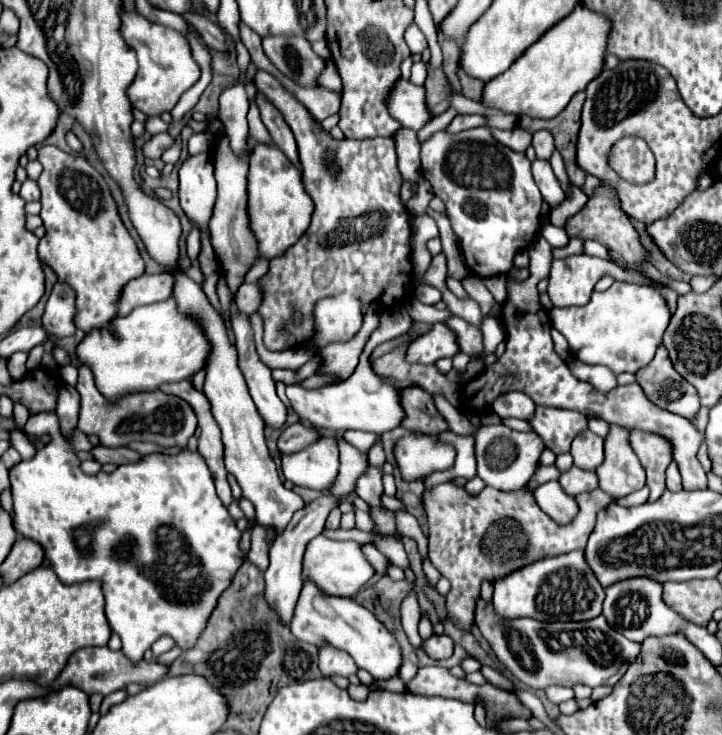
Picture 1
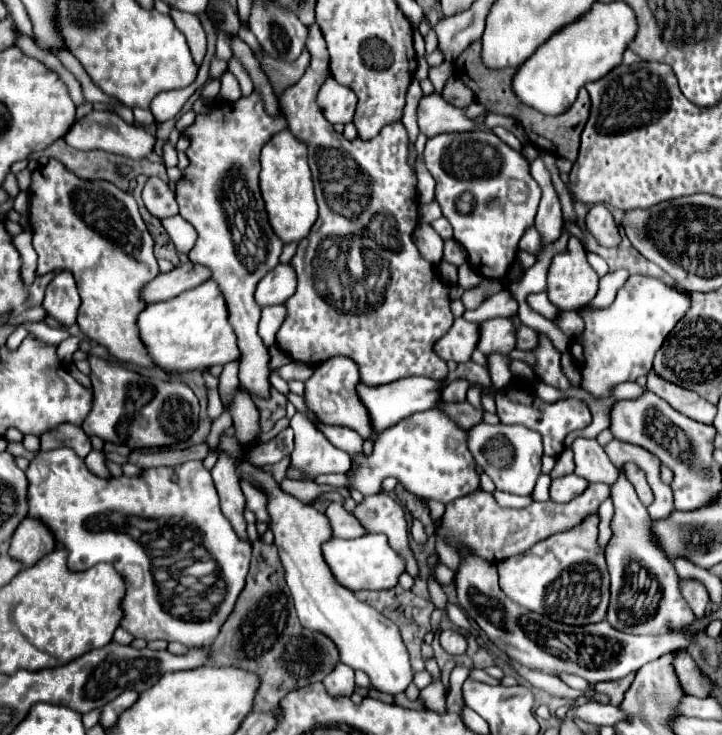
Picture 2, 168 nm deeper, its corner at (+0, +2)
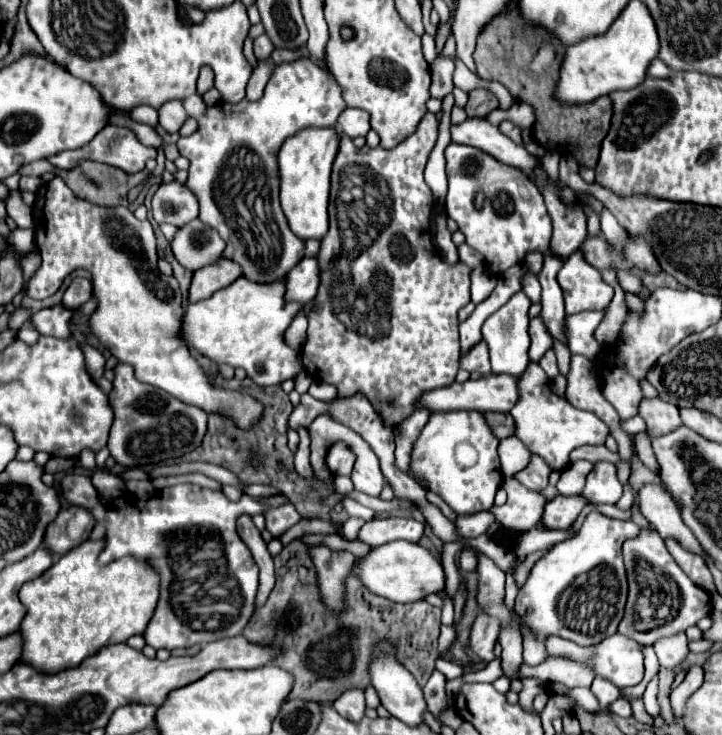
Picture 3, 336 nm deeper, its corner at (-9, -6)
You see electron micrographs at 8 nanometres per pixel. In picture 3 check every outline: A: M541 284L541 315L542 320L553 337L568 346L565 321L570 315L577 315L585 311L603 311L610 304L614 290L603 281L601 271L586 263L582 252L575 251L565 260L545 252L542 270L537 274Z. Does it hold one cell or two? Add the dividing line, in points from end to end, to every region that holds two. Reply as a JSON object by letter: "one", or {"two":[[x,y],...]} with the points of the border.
{"A":{"two":[[563,260],[556,275],[556,280],[562,292],[566,316]]}}

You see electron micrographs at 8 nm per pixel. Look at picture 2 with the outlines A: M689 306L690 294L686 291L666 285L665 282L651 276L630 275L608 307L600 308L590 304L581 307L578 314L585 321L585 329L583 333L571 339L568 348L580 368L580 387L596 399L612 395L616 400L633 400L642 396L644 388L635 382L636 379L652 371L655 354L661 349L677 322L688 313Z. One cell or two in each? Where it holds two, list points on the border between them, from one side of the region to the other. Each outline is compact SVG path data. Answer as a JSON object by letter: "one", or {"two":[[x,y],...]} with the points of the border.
{"A":{"two":[[634,382],[624,381],[618,383],[610,391],[611,394]]}}

